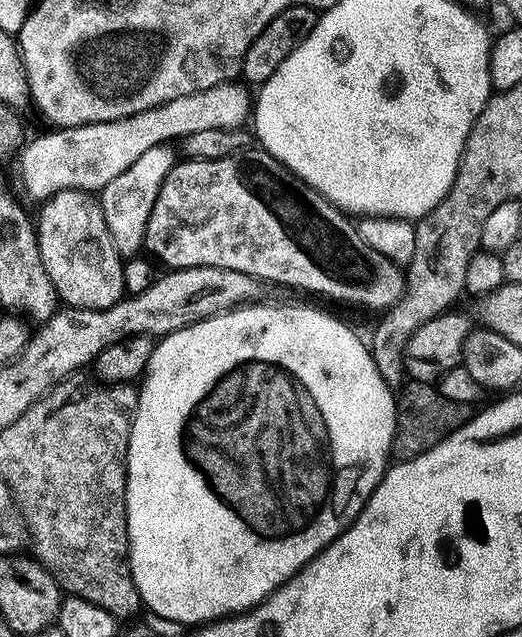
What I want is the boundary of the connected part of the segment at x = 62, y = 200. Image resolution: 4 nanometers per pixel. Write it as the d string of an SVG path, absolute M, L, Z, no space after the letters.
M62 190L43 202L35 230L39 251L59 300L71 307L101 311L125 296L124 261L114 248L111 228L105 223L99 200L89 192Z

